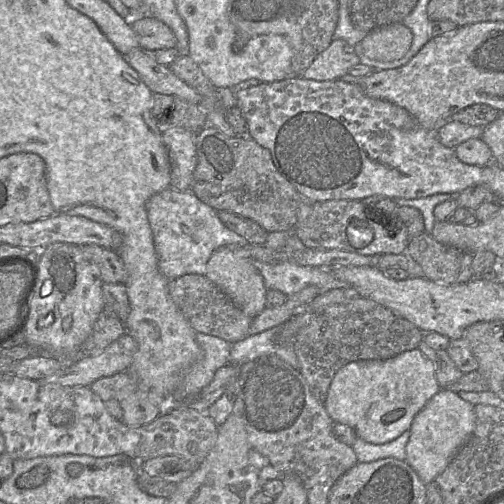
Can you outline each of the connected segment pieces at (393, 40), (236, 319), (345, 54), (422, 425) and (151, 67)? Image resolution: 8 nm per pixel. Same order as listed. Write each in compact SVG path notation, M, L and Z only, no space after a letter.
M396 22L369 32L360 41L360 47L370 59L391 62L403 58L412 41L412 31L402 22Z
M186 274L169 280L170 297L191 327L200 333L216 336L231 343L247 337L254 318L244 313L205 275Z
M334 39L329 47L313 60L302 76L314 81L338 80L359 63L360 58L353 47L342 39Z
M441 389L414 417L406 445L406 462L428 484L441 474L475 429L474 405L448 389Z
M141 47L132 49L124 58L151 92L175 95L194 104L201 102L202 96L194 88L178 78L168 66L159 64L151 53Z

